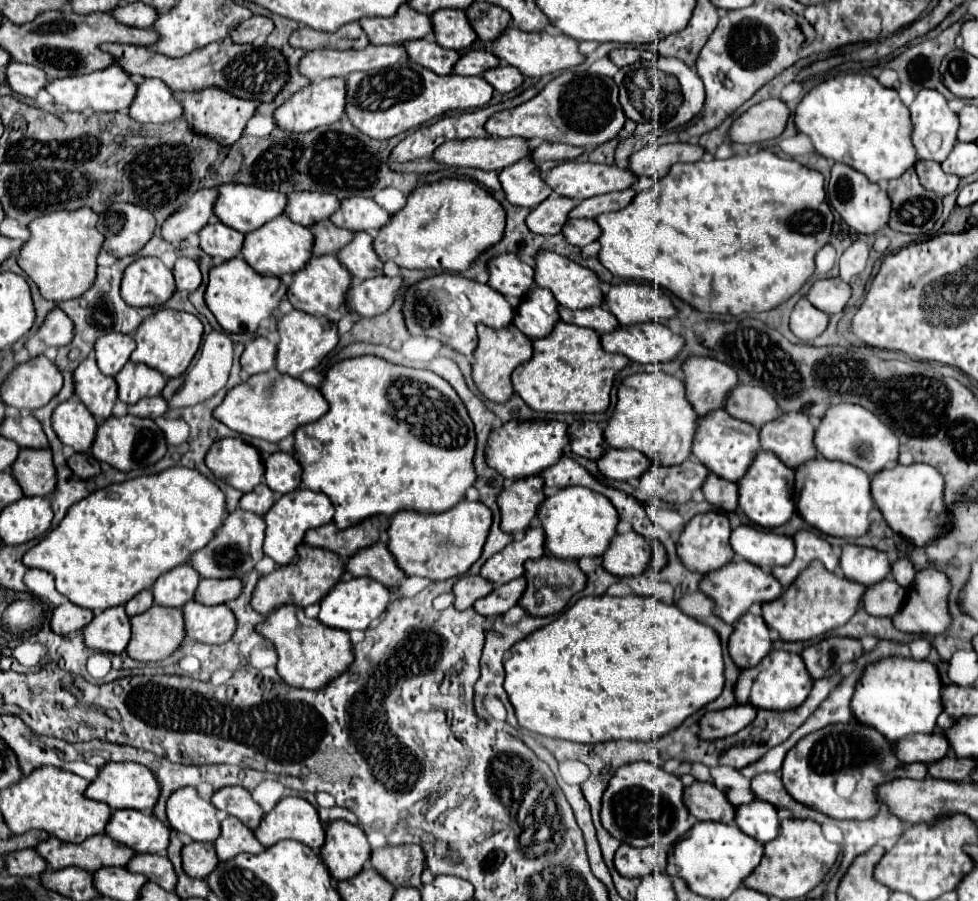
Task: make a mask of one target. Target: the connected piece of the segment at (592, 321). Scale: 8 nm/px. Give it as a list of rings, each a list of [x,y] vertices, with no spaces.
[[[560,307],[560,317],[562,321],[566,323],[572,323],[572,325],[578,325],[578,327],[590,327],[598,333],[612,333],[614,329],[620,327],[618,319],[606,311],[604,307],[598,307],[598,309],[580,309],[580,311],[572,311],[572,309],[566,309],[566,307]]]

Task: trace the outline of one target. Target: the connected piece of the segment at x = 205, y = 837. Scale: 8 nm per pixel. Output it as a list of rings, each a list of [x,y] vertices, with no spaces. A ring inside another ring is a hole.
[[[194,787],[176,789],[166,801],[166,815],[170,827],[190,835],[192,841],[212,843],[220,833],[218,811],[210,801],[200,799]]]

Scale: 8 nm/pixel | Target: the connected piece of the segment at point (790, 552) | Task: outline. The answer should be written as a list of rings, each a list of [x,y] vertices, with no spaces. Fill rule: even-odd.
[[[738,525],[732,531],[730,545],[740,559],[754,563],[762,569],[772,569],[776,565],[790,565],[796,555],[792,537],[758,531],[748,525]]]

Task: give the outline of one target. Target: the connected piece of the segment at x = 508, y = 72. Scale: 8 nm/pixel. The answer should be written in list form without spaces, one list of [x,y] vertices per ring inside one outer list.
[[[498,65],[494,69],[488,69],[484,73],[484,79],[498,91],[498,93],[510,93],[514,91],[522,81],[524,81],[524,75],[510,67],[510,65]]]

